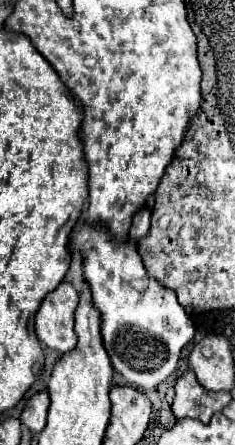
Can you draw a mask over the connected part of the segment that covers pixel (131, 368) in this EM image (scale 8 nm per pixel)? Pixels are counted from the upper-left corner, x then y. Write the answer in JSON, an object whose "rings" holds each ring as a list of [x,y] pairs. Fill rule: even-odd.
{"rings":[[[83,221],[81,227],[77,225],[73,229],[69,247],[71,249],[77,247],[81,251],[83,277],[91,287],[95,307],[101,311],[101,333],[113,369],[119,371],[127,381],[131,381],[131,385],[139,389],[157,389],[175,371],[181,349],[193,339],[195,335],[193,319],[187,315],[187,311],[183,311],[171,289],[161,287],[155,279],[151,279],[145,273],[141,255],[137,253],[137,245],[133,241],[117,243],[107,235],[105,227],[87,227],[87,223]]]}

